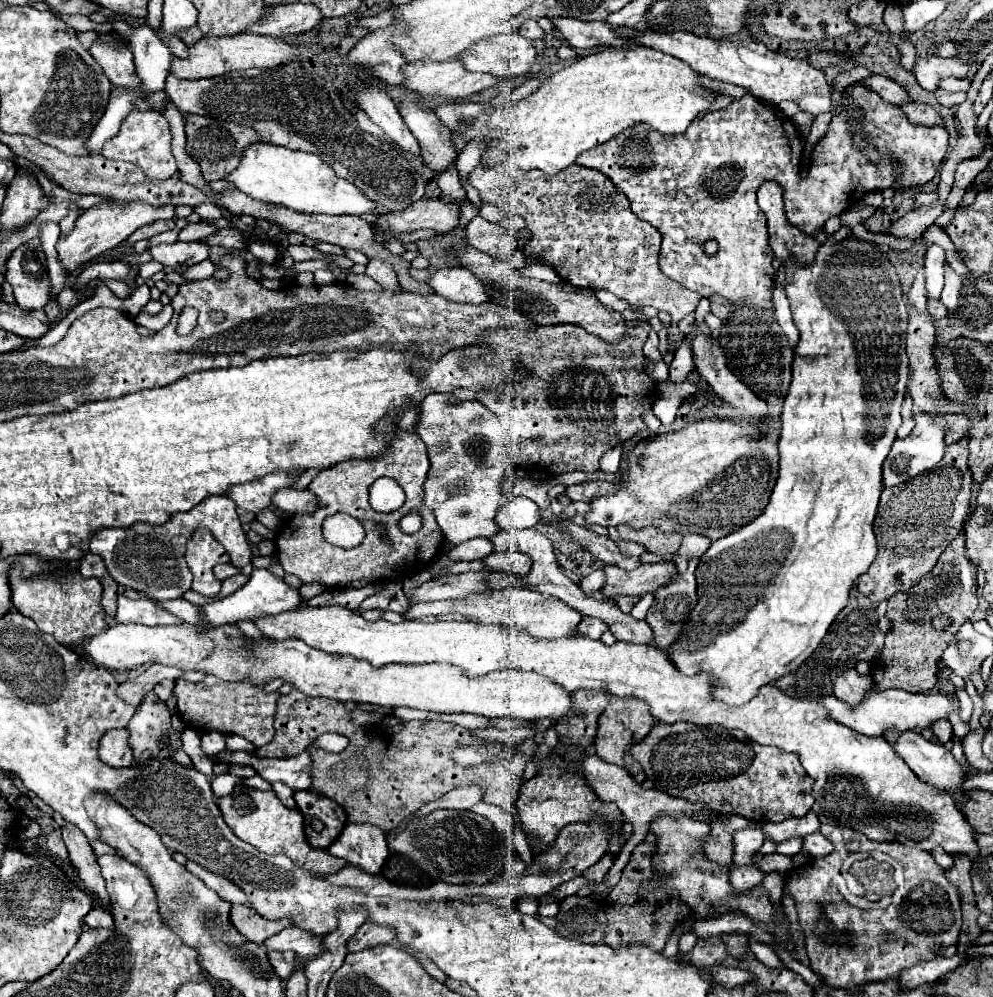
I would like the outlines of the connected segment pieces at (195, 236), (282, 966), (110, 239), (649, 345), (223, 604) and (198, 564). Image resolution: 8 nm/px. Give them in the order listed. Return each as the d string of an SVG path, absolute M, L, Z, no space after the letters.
M189 223L181 229L179 233L179 241L199 241L207 235L213 235L217 229L213 225L205 225L205 223Z
M269 951L267 955L269 955L269 961L271 961L275 973L283 981L289 979L291 973L295 971L295 953L293 951L285 951L285 953L281 953L281 951Z
M133 201L127 203L127 207L119 207L115 203L101 203L97 207L91 207L87 211L83 211L83 215L77 219L73 231L67 237L59 237L57 241L57 259L63 265L63 269L67 273L73 273L75 269L79 269L81 265L97 259L99 255L107 253L109 249L117 247L119 243L123 243L135 229L149 225L157 219L173 219L173 207L151 207L147 203L141 201Z
M651 331L651 333L649 333L649 339L647 339L647 343L645 343L643 351L645 351L645 357L649 357L651 361L661 361L661 353L659 353L659 339L657 339L657 333L655 333L655 331Z
M253 569L247 585L243 585L241 589L237 589L233 595L225 599L203 605L203 617L209 621L209 627L219 627L219 625L241 621L241 619L253 621L257 615L275 615L279 611L289 611L289 609L295 609L299 603L303 603L299 589L287 585L281 577L273 575L267 569Z
M197 529L191 535L185 551L185 561L193 573L191 591L201 593L205 597L217 597L221 589L221 581L215 579L213 567L219 563L229 563L229 553L211 535L211 531Z

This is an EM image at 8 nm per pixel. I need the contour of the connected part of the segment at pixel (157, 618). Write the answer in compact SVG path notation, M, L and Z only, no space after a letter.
M125 595L119 597L119 607L115 615L115 623L141 623L141 625L179 625L183 619L171 615L169 611L161 609L151 599L127 599Z

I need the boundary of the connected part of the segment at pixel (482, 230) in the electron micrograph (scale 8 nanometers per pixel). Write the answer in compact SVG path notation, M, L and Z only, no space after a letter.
M473 217L465 229L465 239L471 247L497 257L505 259L517 249L517 239L509 235L503 227L485 221L483 217Z

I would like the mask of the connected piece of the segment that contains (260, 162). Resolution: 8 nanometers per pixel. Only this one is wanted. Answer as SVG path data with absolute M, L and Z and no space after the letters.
M253 143L243 151L243 157L235 171L227 175L241 193L263 203L285 205L299 213L327 213L327 215L363 215L371 213L377 205L371 203L353 183L339 179L337 173L327 167L319 157L309 153L297 153L287 147Z

